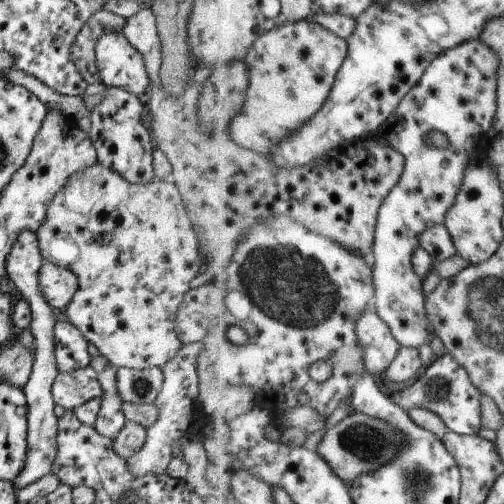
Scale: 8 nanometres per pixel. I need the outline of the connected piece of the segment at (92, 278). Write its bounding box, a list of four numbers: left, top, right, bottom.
[36,162,213,370]

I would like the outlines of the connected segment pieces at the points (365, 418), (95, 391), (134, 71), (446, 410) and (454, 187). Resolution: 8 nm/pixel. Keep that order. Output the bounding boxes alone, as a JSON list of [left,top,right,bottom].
[[319,410,408,485],[51,366,104,411],[95,30,150,96],[392,352,484,435],[373,39,502,349]]

